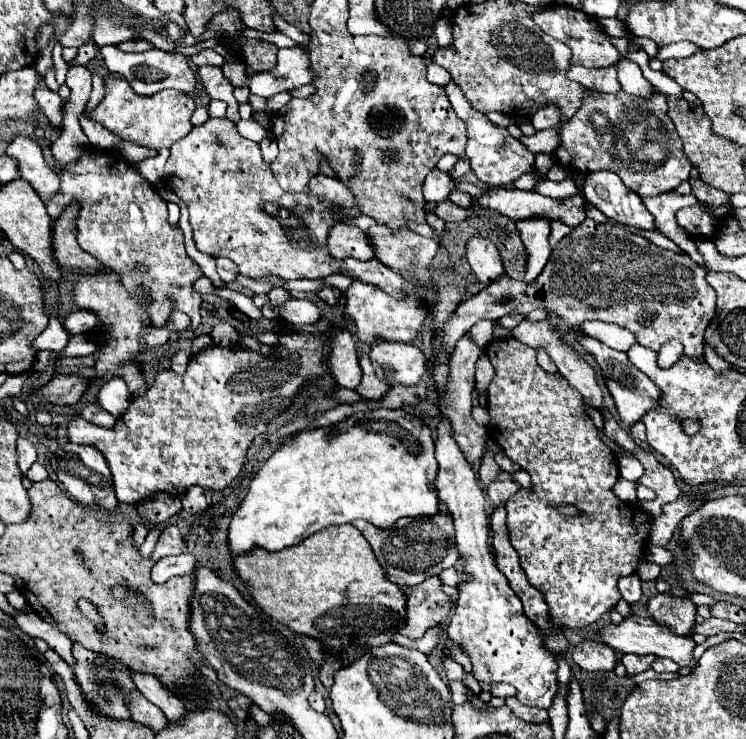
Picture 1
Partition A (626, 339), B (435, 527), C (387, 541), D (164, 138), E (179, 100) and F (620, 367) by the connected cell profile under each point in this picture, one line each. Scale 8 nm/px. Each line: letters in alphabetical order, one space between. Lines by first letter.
A
B C
D E
F

